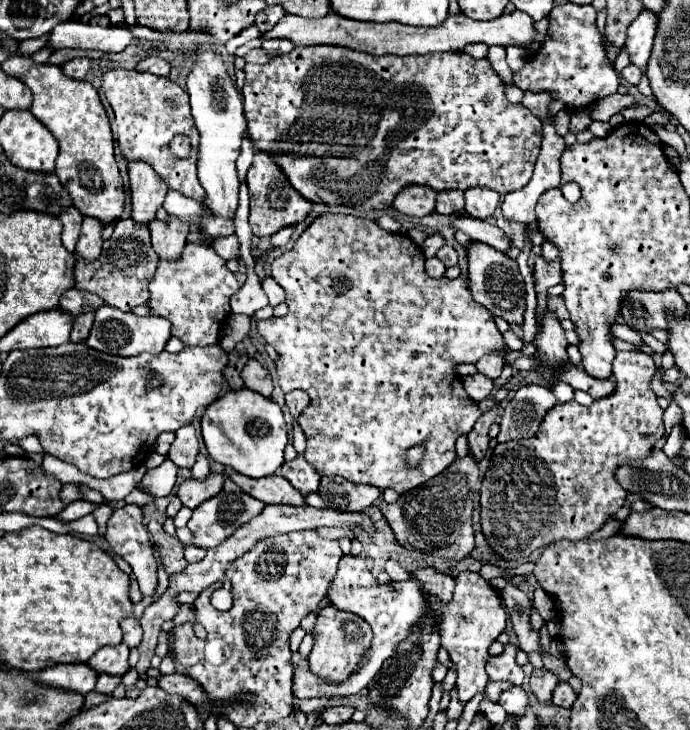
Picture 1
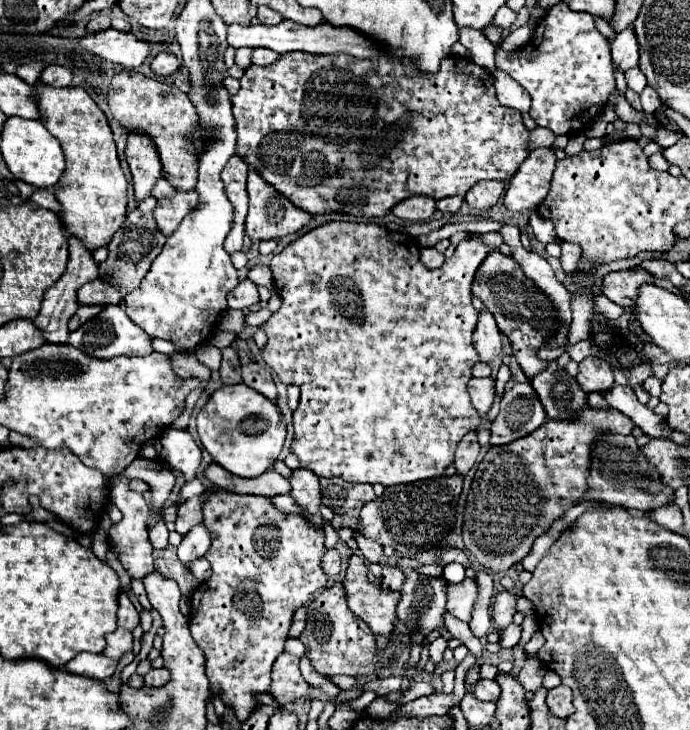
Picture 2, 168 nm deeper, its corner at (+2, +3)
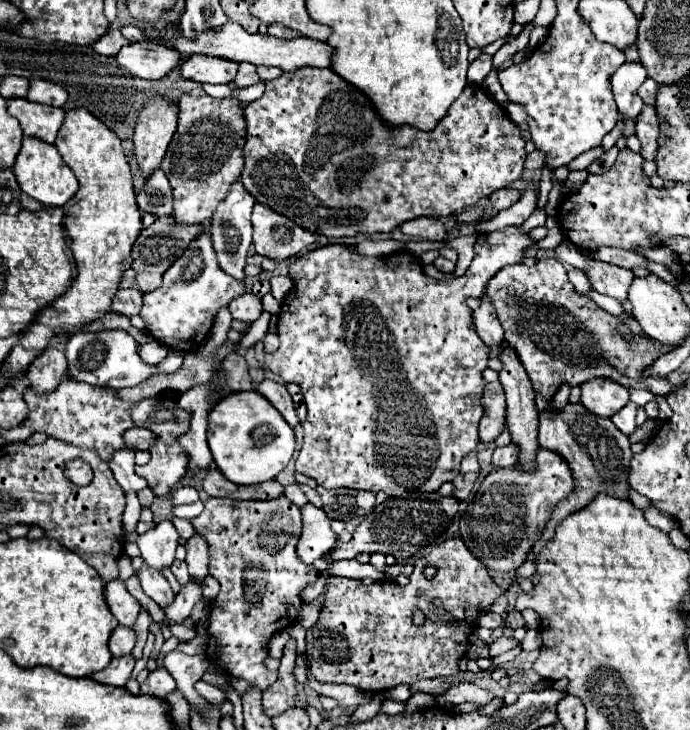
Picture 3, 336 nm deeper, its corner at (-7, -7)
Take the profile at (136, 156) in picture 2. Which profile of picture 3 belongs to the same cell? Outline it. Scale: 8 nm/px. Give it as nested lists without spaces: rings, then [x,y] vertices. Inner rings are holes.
[[[155,98],[145,104],[135,126],[135,156],[143,172],[149,178],[161,168],[167,146],[177,130],[177,106],[165,98]]]

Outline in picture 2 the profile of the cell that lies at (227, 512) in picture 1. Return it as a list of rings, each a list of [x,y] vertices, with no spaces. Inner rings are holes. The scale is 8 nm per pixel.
[[[198,524],[186,538],[182,538],[182,544],[178,546],[178,558],[184,564],[184,568],[190,570],[190,564],[198,558],[202,558],[210,548],[210,532],[204,528],[204,524]]]

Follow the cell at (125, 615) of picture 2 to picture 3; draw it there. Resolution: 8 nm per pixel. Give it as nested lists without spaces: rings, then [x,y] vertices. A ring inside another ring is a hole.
[[[121,578],[107,582],[105,600],[107,600],[113,616],[119,620],[119,624],[133,628],[133,624],[137,622],[141,604],[135,600],[135,596],[129,594],[129,590],[125,588],[125,582]]]

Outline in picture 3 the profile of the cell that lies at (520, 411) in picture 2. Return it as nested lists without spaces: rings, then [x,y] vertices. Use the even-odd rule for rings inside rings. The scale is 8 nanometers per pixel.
[[[515,442],[495,448],[493,452],[493,466],[495,468],[511,468],[519,462],[519,446]]]

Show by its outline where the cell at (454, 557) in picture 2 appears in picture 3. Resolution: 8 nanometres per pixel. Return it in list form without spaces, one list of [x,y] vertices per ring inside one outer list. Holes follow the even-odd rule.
[[[461,538],[447,540],[435,546],[427,556],[417,560],[415,572],[407,586],[391,584],[385,580],[373,582],[371,586],[361,580],[351,580],[343,576],[329,576],[325,604],[319,614],[319,620],[313,628],[307,630],[307,656],[309,670],[319,682],[331,684],[351,684],[363,692],[383,692],[391,690],[399,684],[415,684],[421,678],[449,676],[459,672],[459,660],[467,652],[467,632],[473,632],[477,626],[477,618],[483,610],[499,598],[503,590],[491,580],[487,568],[471,556]],[[427,564],[437,568],[437,574],[427,580],[423,570]],[[427,604],[435,604],[435,614],[429,612]],[[419,606],[427,614],[427,622],[417,628],[411,622],[411,610]]]

